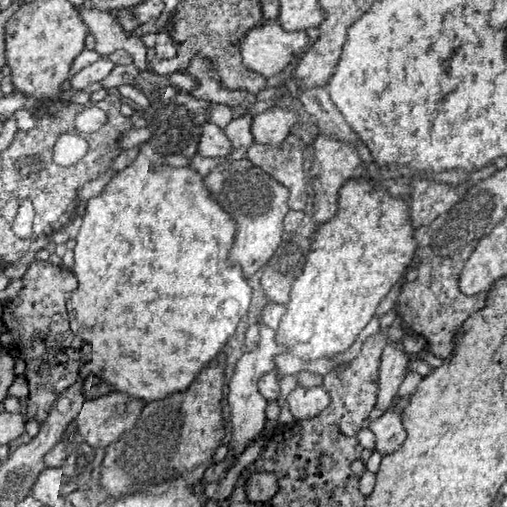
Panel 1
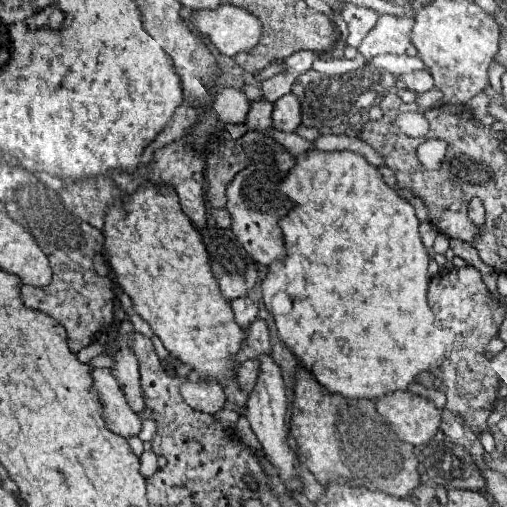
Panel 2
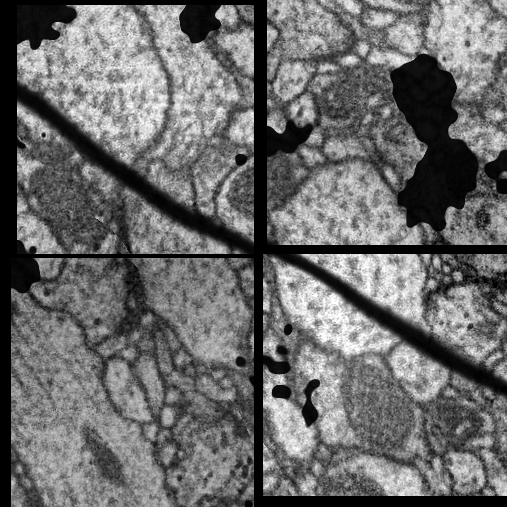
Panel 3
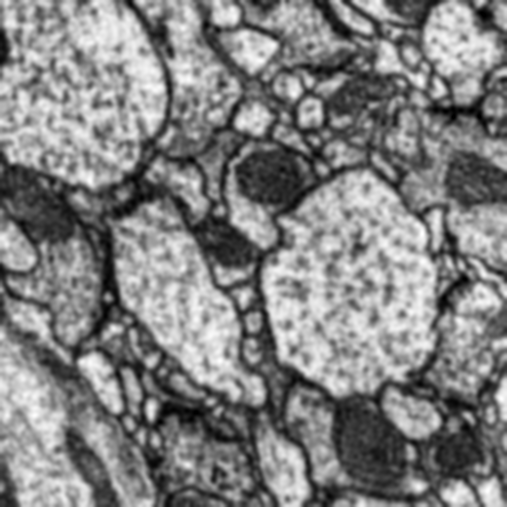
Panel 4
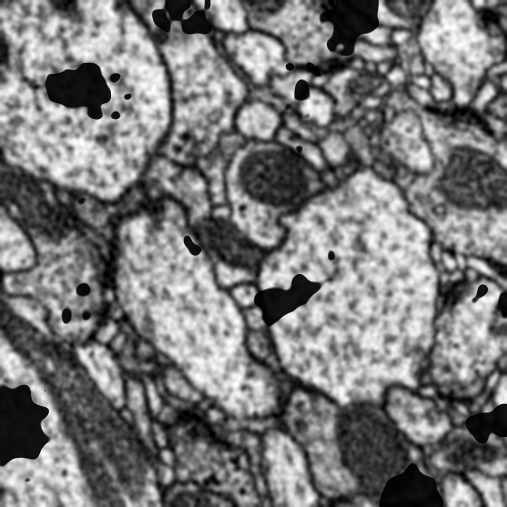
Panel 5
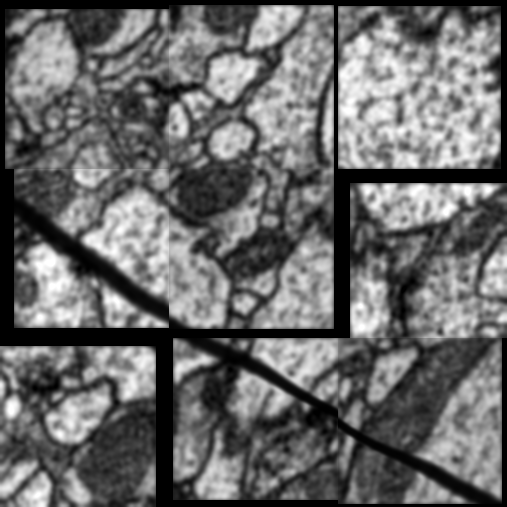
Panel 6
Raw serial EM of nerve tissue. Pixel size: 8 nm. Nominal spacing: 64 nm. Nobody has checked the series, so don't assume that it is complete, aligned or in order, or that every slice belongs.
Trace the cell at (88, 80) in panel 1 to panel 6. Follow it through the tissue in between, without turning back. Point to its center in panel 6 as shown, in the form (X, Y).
(53, 117)

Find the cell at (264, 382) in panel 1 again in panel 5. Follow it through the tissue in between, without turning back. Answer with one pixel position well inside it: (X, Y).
(258, 342)

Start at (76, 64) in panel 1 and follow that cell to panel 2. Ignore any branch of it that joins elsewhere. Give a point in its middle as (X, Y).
(398, 65)

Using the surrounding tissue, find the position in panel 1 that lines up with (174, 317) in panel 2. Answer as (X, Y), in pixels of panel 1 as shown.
(338, 321)

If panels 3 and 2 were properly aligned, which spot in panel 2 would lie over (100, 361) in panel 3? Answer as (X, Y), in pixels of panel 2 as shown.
(87, 367)

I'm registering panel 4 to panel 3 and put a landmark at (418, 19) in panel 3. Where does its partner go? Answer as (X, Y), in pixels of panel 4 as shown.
(415, 31)

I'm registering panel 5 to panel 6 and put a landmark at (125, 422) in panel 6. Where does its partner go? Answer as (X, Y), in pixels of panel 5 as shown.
(376, 429)

